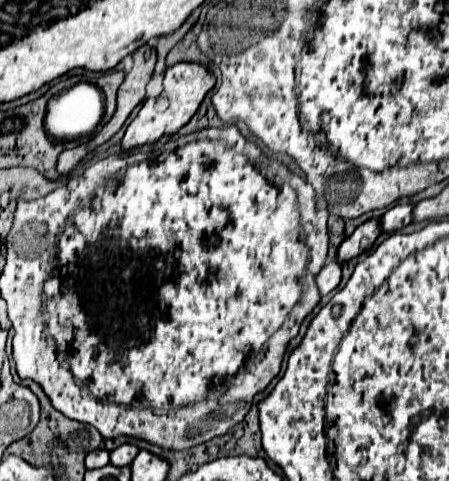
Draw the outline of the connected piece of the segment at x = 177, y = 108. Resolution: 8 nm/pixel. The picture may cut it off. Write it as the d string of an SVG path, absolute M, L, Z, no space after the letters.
M178 63L170 69L166 69L164 89L162 89L160 97L150 97L150 99L144 101L142 109L130 121L130 125L128 125L128 129L122 137L122 143L120 143L122 149L132 149L132 147L140 147L140 145L146 145L146 143L156 143L164 135L178 133L192 119L192 115L200 107L206 93L214 87L214 83L216 83L214 75L210 75L198 63Z

